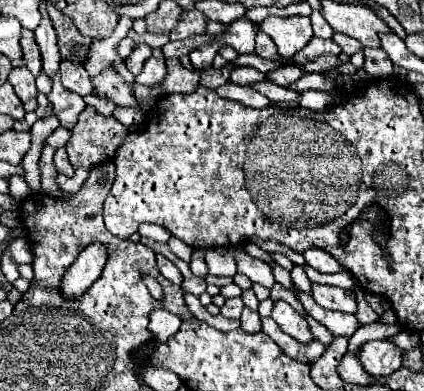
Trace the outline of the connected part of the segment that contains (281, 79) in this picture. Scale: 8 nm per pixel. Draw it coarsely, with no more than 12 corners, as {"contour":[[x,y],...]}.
{"contour":[[282,66],[270,72],[268,80],[280,86],[298,82],[306,70]]}

